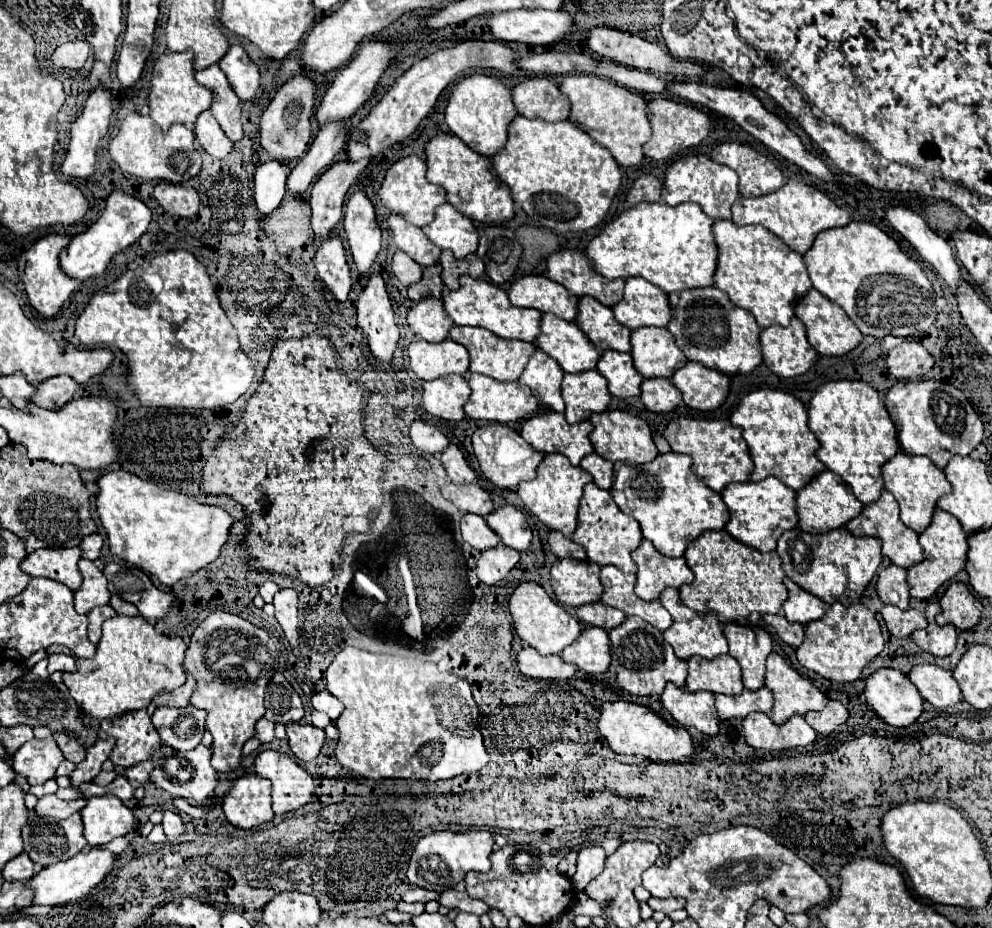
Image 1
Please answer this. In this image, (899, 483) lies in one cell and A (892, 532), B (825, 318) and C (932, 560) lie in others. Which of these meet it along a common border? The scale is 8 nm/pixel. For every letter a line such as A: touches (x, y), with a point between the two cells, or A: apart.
A: touches (899, 513)
B: apart
C: touches (930, 522)

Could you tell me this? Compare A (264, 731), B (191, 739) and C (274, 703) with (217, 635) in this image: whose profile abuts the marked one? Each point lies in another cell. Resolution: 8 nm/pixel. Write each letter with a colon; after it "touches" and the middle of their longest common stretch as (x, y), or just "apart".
A: touches (255, 727)
B: touches (203, 710)
C: touches (265, 691)

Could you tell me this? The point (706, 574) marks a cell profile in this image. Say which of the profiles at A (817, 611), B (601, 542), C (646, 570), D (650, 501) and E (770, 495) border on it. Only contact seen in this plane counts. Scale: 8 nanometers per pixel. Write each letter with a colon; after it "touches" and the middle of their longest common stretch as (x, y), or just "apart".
A: touches (787, 593)
B: apart
C: touches (691, 572)
D: touches (700, 536)
E: touches (746, 544)

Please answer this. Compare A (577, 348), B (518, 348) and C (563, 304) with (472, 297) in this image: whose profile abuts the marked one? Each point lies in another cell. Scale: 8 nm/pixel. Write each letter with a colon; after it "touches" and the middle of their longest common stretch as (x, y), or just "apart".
A: touches (540, 328)
B: touches (495, 333)
C: touches (520, 306)

